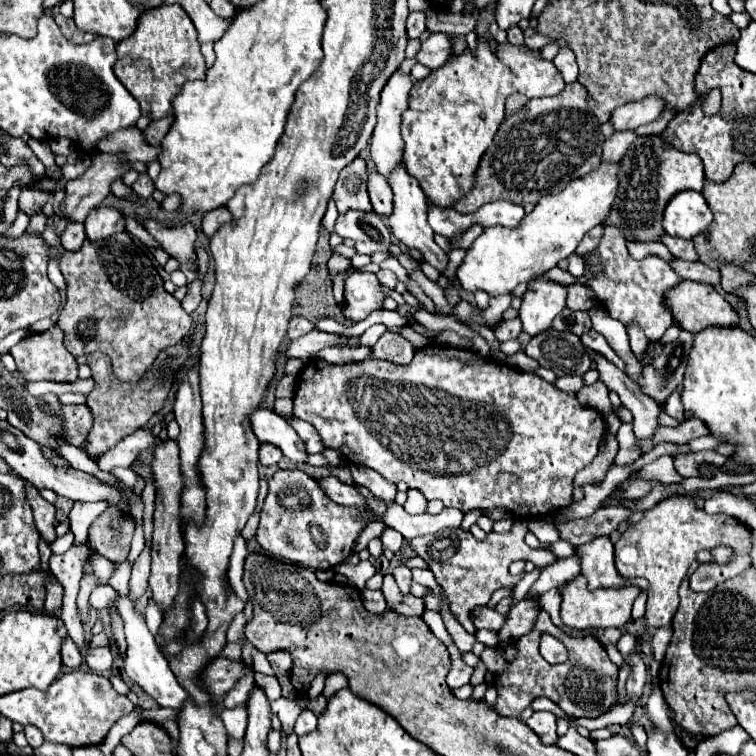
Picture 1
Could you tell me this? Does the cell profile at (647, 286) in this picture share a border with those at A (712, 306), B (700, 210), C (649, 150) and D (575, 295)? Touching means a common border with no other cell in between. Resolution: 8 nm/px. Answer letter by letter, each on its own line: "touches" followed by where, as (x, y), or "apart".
A: touches (666, 305)
B: apart
C: touches (618, 228)
D: touches (593, 292)

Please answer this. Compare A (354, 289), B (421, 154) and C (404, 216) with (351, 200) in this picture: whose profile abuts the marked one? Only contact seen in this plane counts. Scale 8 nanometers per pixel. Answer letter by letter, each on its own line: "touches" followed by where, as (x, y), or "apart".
A: apart
B: apart
C: apart

